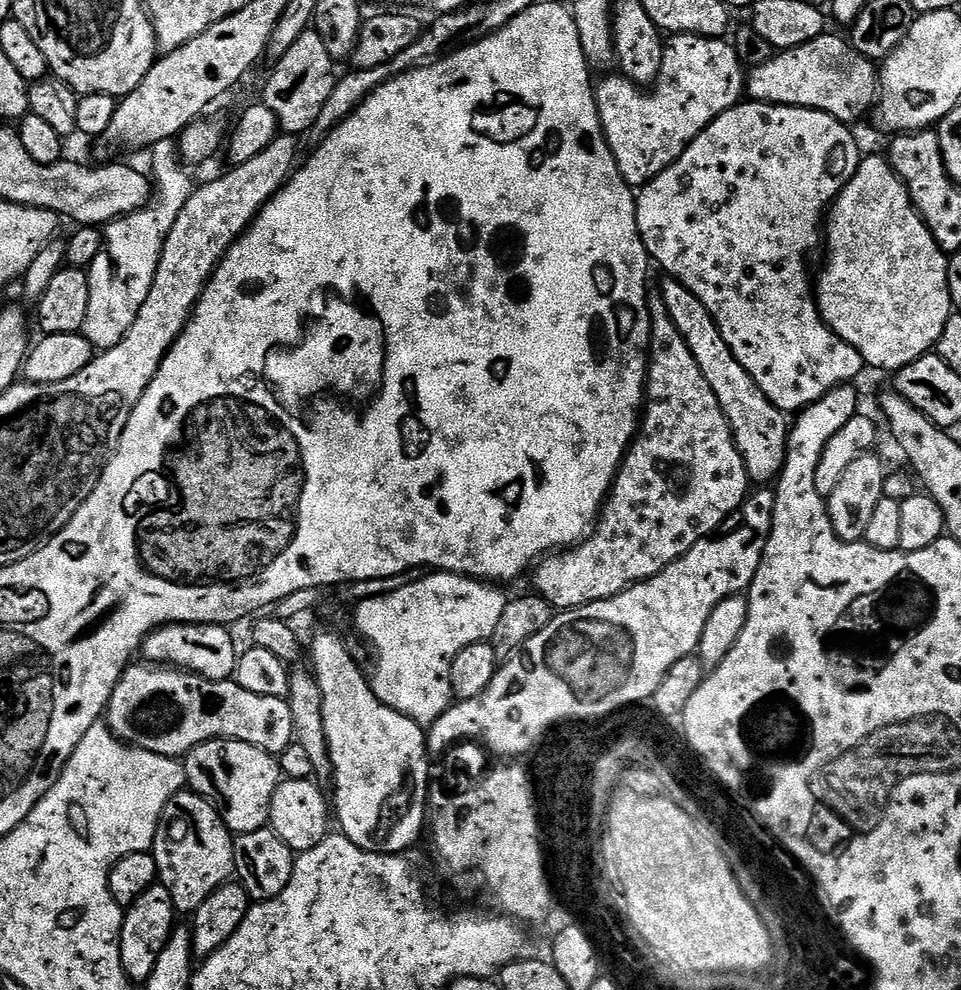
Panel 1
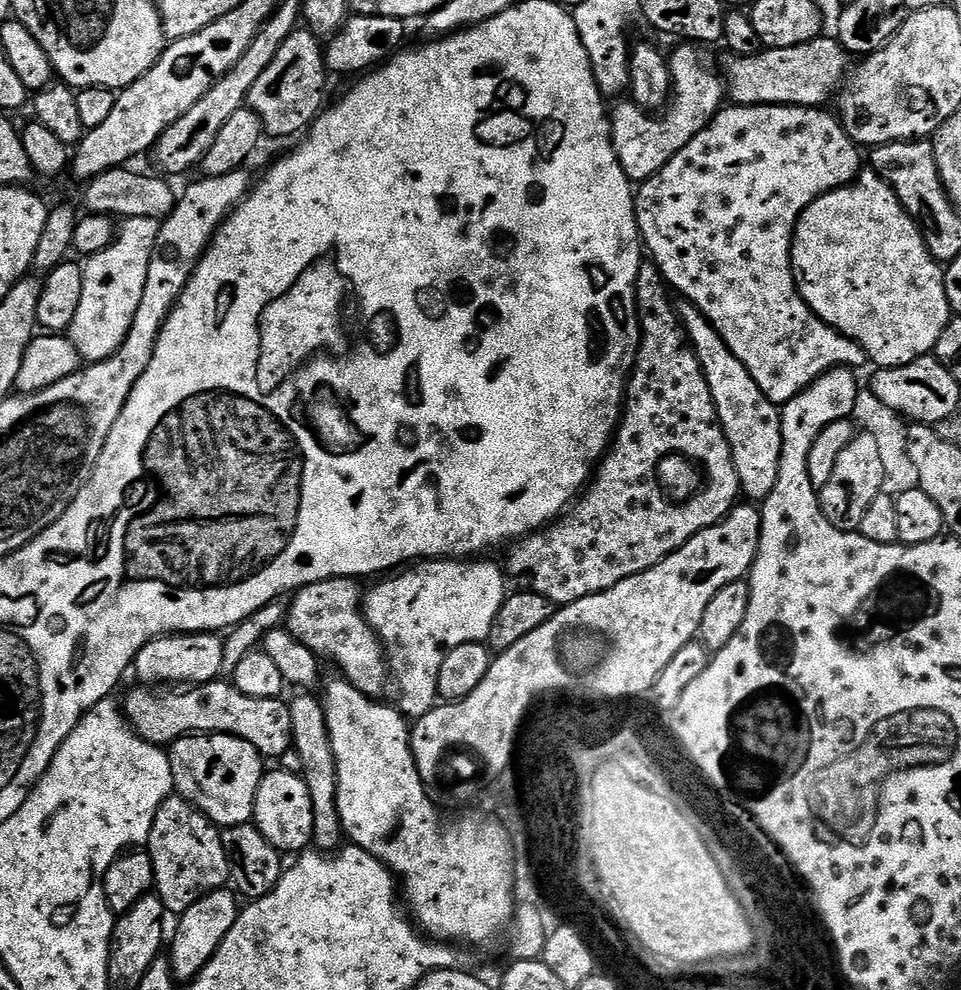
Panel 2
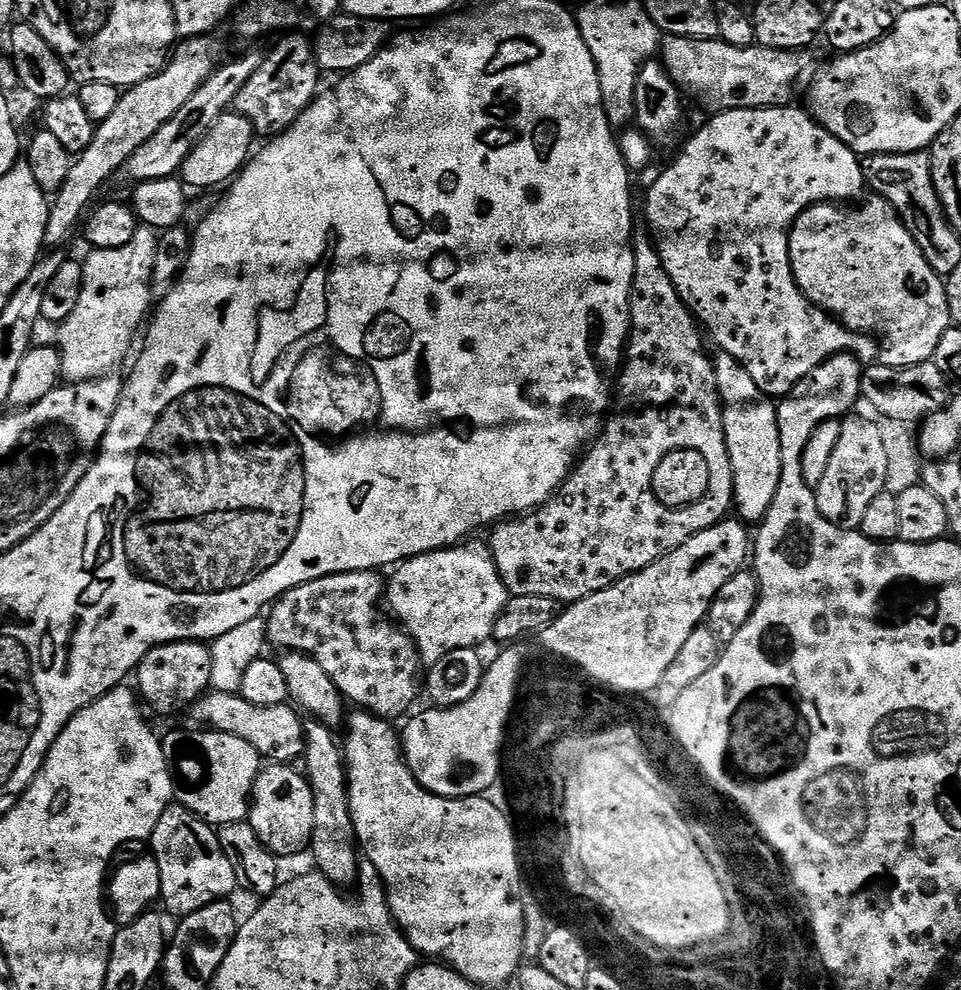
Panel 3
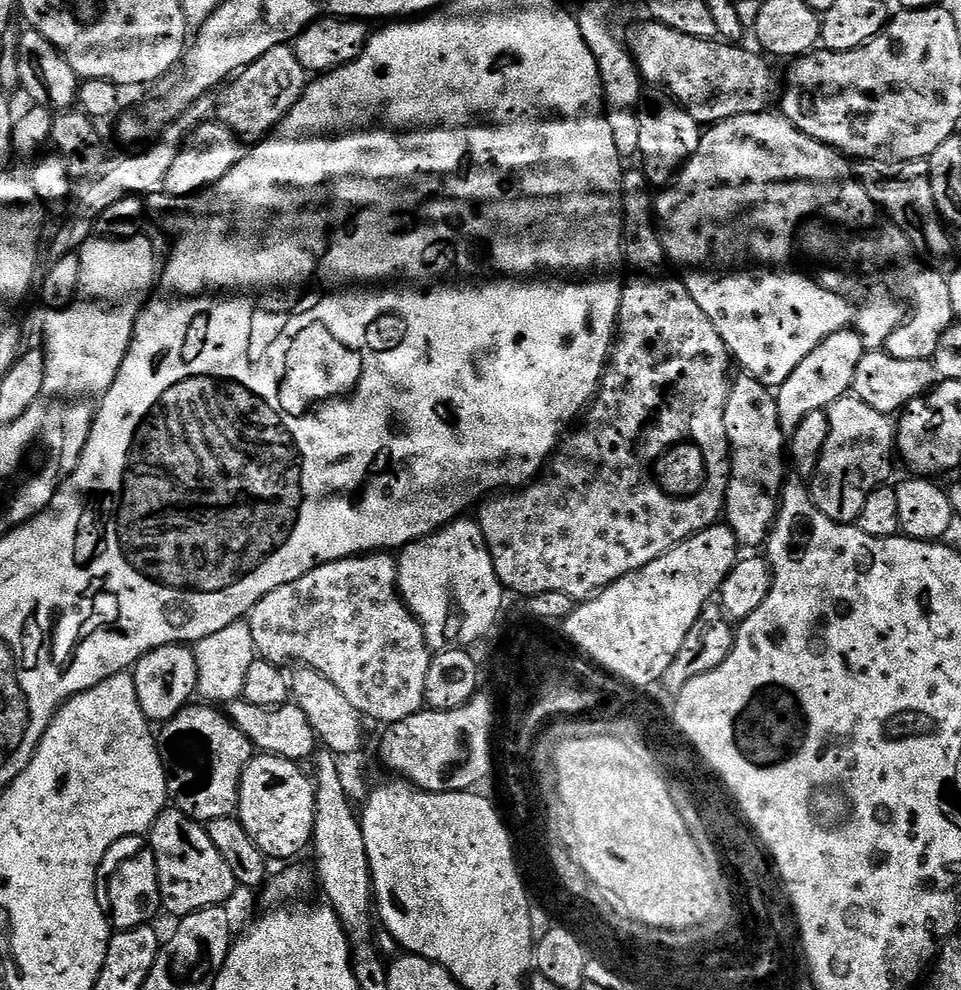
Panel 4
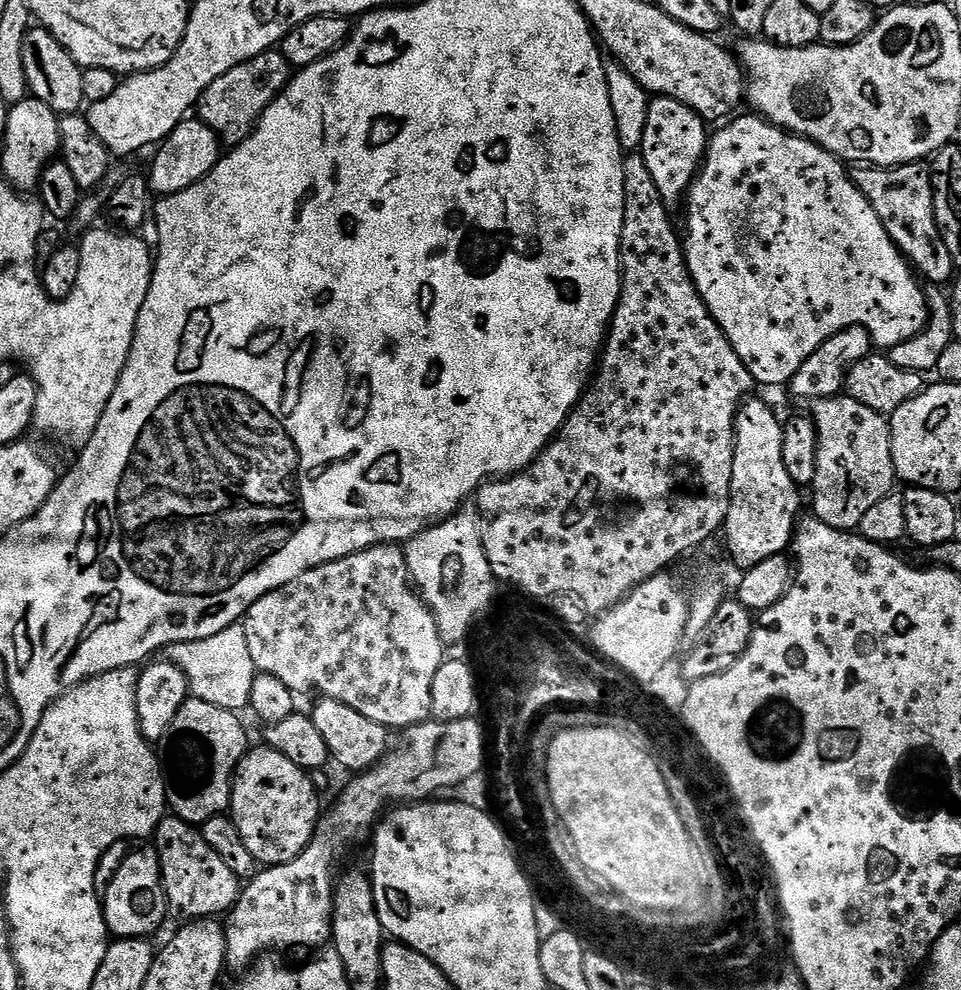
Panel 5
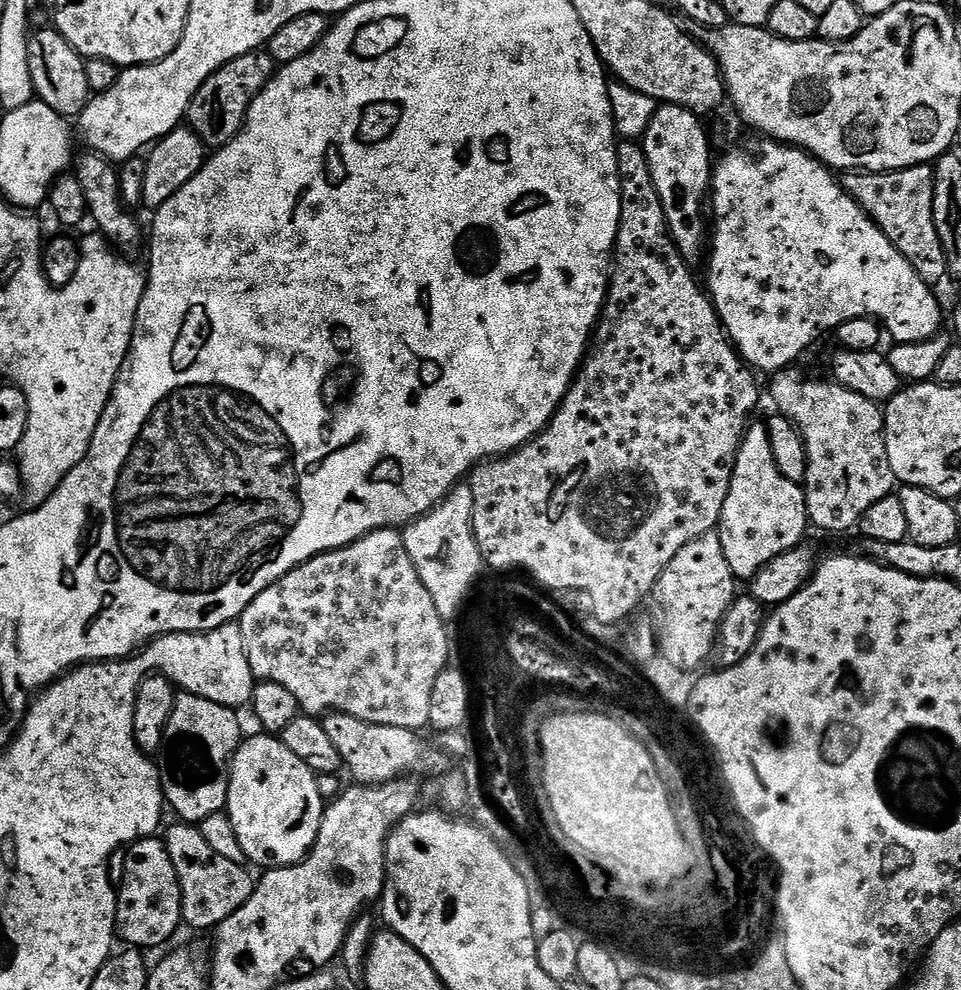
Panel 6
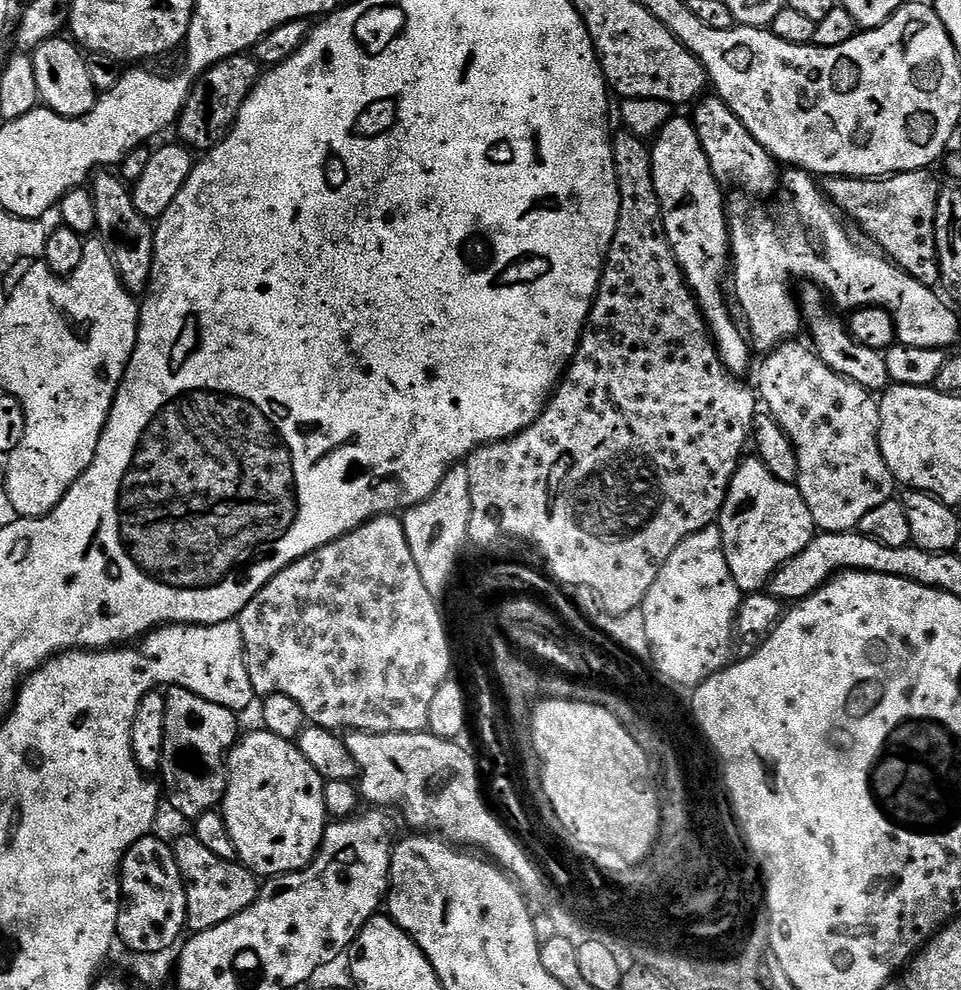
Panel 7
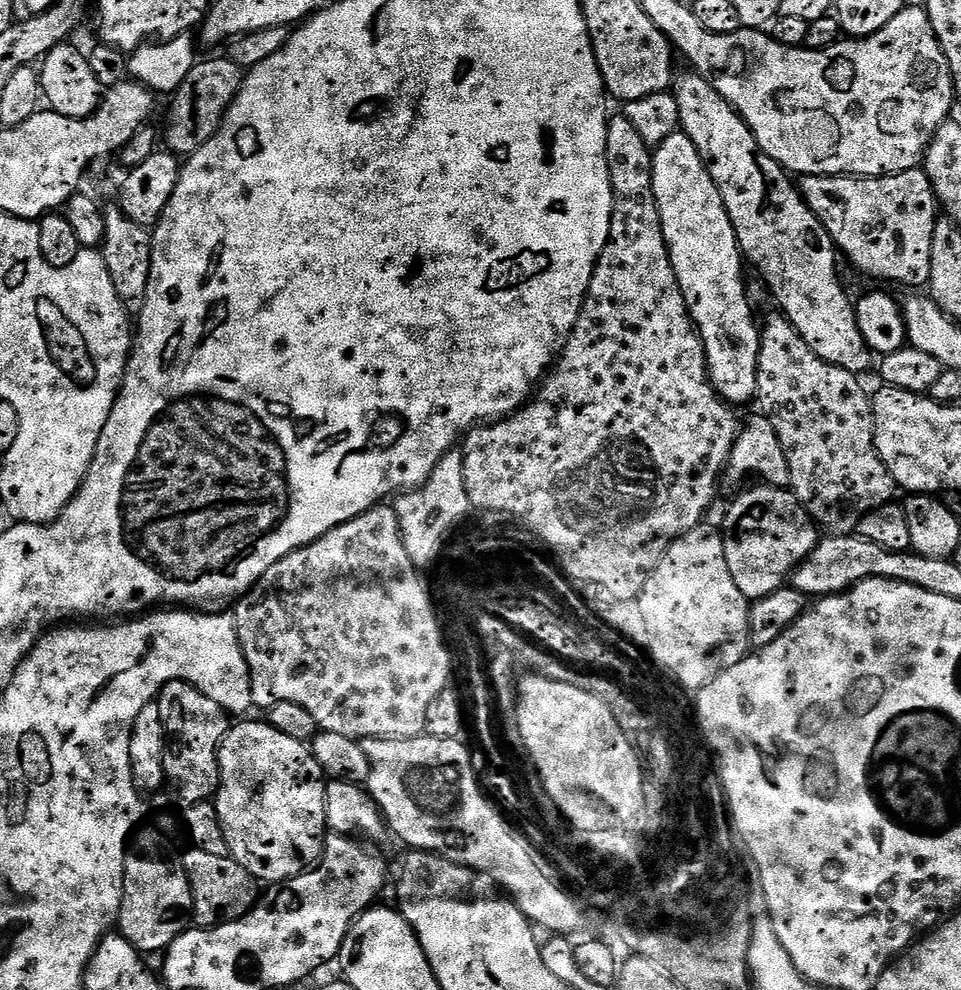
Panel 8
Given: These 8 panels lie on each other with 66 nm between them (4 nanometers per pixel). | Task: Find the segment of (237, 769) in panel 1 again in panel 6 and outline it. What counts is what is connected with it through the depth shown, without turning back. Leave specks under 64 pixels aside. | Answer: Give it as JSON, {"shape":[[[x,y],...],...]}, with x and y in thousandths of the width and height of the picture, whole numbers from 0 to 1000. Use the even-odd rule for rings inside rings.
{"shape":[[[191,697],[184,702],[181,717],[171,735],[169,791],[174,815],[178,819],[180,816],[187,823],[184,825],[188,829],[207,833],[208,829],[219,826],[219,822],[227,822],[236,817],[237,781],[241,771],[241,763],[252,751],[250,727],[246,723],[249,723],[247,716],[231,713],[224,705],[217,705],[215,702],[205,701],[200,697]]]}

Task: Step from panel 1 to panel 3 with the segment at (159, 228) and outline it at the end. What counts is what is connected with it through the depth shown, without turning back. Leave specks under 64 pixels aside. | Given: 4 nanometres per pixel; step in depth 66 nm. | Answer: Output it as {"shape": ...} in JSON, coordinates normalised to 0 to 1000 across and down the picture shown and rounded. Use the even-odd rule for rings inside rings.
{"shape":[[[146,228],[131,248],[99,252],[92,255],[92,260],[86,260],[85,301],[81,301],[77,317],[73,317],[73,321],[69,321],[60,331],[60,351],[68,385],[100,384],[104,380],[120,377],[121,371],[132,362],[137,342],[146,326],[148,331],[160,307],[158,274],[163,241],[159,231]]]}

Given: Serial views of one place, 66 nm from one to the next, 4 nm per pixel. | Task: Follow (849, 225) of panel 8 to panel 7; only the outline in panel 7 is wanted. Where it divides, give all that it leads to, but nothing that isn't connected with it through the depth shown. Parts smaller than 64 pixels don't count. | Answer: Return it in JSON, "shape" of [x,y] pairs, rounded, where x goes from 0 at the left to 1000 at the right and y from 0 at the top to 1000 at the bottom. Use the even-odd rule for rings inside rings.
{"shape":[[[960,170],[919,180],[863,178],[855,186],[857,197],[888,227],[891,225],[904,238],[902,241],[919,258],[966,291],[974,291],[978,285],[973,212],[976,211],[980,186],[974,183],[972,175]]]}

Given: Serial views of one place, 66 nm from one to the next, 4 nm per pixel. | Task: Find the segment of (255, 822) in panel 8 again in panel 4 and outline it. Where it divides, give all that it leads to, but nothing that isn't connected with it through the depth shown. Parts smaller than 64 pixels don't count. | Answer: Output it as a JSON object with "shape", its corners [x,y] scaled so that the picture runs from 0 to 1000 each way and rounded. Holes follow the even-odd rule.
{"shape":[[[266,762],[250,787],[248,827],[256,834],[256,842],[264,846],[264,855],[283,871],[307,870],[304,868],[325,851],[329,798],[322,781],[319,784],[312,776],[315,775],[306,768]]]}

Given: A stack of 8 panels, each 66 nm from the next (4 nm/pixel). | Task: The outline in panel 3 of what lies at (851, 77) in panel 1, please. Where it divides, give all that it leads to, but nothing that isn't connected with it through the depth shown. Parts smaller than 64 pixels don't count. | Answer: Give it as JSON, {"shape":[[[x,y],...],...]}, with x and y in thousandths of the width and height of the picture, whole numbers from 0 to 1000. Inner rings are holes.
{"shape":[[[697,36],[690,41],[689,64],[697,79],[713,94],[716,93],[733,109],[738,109],[738,114],[759,113],[769,109],[804,109],[819,106],[830,85],[838,79],[842,80],[847,73],[847,61],[842,52],[814,52],[801,47],[783,45],[779,48],[760,46],[748,38],[744,40],[719,40],[709,36]]]}

